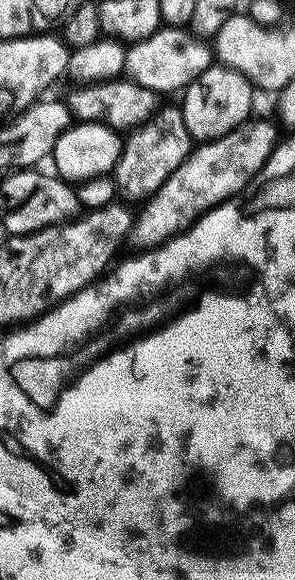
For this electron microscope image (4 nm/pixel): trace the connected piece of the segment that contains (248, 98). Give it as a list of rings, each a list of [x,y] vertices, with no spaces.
[[[212,64],[207,70],[200,72],[198,78],[186,86],[181,95],[182,102],[180,101],[184,124],[191,139],[198,144],[211,142],[235,130],[241,122],[251,117],[254,94],[256,95],[256,90],[252,83],[231,66]]]

